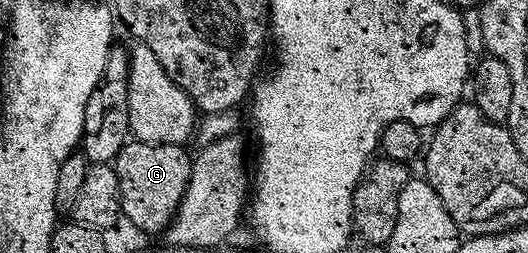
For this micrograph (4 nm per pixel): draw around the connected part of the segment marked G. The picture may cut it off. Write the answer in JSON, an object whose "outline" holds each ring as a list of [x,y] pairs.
{"outline":[[[129,141],[115,157],[114,166],[118,177],[120,210],[140,231],[160,231],[171,224],[182,193],[190,181],[193,156],[184,152],[178,143],[141,143]]]}

